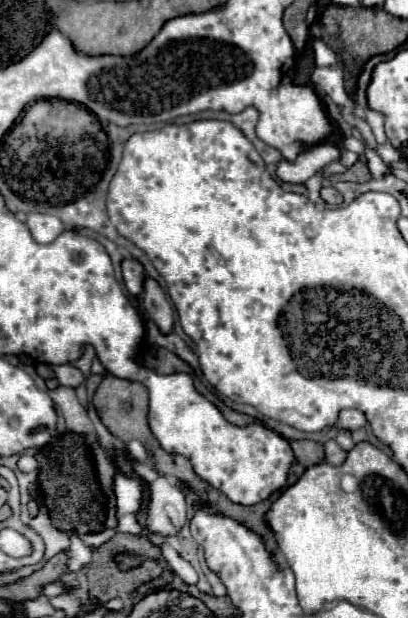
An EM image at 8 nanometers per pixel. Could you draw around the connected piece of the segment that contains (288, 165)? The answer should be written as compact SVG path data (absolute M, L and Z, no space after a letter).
M323 143L323 145L315 145L307 151L303 151L295 163L291 161L279 161L277 165L277 177L281 181L287 183L305 183L313 173L321 171L325 165L339 161L343 155L345 147L341 147L339 143Z

